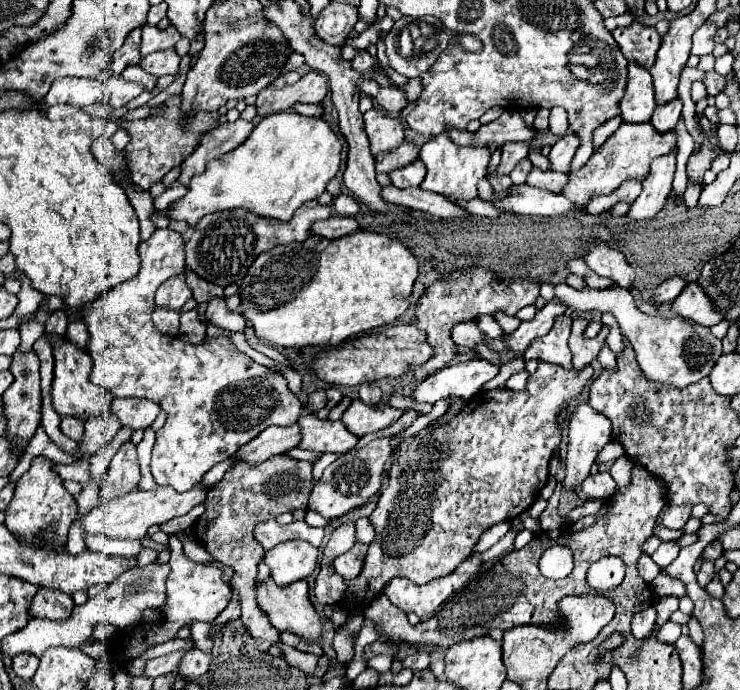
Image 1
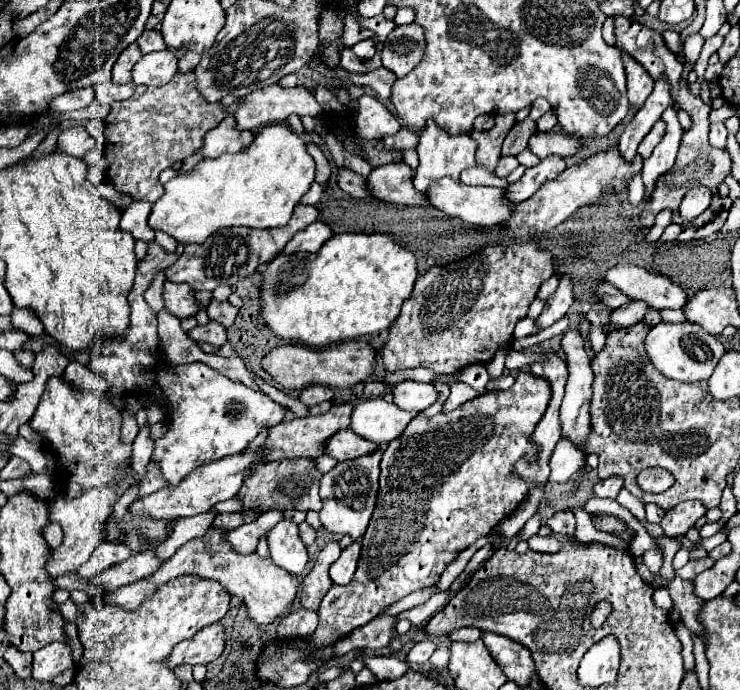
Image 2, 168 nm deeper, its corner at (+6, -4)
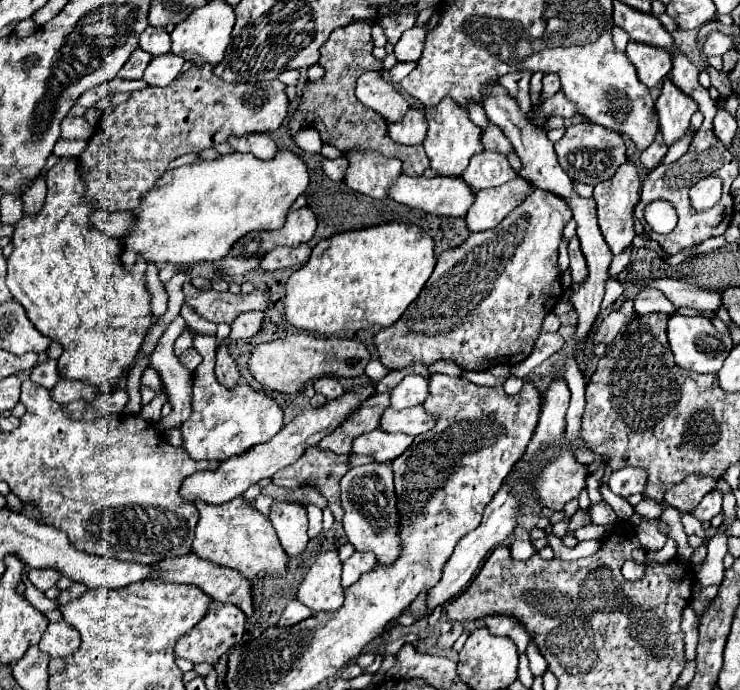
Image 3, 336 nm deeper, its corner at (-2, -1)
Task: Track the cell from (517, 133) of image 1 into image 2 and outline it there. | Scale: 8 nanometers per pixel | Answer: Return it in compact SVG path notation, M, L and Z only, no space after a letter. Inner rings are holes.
M536 132L530 138L528 148L538 158L548 158L552 154L560 158L570 158L582 150L582 140L566 134L554 134L554 132Z

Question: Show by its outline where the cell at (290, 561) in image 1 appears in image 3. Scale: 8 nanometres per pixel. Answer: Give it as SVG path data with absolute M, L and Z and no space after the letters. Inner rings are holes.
M272 503L270 521L288 557L300 555L308 545L306 507L294 503Z

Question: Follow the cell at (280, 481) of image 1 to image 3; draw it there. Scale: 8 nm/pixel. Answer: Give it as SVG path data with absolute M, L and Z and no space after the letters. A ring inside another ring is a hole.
M308 447L296 463L280 469L272 477L272 483L288 491L300 487L318 489L328 499L328 507L334 519L340 521L344 511L340 507L338 479L350 469L346 463L348 455L334 455L332 451L320 451L318 447Z

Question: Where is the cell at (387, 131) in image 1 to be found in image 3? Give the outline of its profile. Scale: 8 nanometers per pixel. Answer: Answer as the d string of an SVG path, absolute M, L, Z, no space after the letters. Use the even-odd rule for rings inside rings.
M368 71L358 77L356 97L376 113L380 113L388 123L400 123L400 119L410 109L404 95L392 87L386 79L378 75L378 71Z

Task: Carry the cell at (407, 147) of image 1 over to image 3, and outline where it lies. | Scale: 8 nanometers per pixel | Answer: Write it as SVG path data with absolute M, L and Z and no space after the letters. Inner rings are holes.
M410 109L400 123L390 125L390 137L396 143L402 145L420 145L426 137L428 123L424 119L424 113L418 109Z

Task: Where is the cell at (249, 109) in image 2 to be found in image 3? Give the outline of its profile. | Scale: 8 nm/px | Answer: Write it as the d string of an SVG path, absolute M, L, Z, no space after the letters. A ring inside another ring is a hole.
M208 63L192 65L186 73L174 79L168 87L146 87L134 91L126 103L116 105L100 121L86 151L80 155L78 171L88 183L88 197L96 201L98 209L132 211L138 207L148 191L154 189L168 163L184 153L198 153L202 149L224 143L230 135L268 133L276 131L288 115L286 85L278 79L260 83L226 83L212 73Z

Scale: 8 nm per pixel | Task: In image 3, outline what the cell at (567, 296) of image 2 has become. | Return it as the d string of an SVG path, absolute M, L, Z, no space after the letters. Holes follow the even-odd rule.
M574 237L568 245L568 253L570 253L570 273L572 273L572 285L580 285L586 277L588 277L588 269L586 269L586 259L584 253L580 249L580 241L578 237Z

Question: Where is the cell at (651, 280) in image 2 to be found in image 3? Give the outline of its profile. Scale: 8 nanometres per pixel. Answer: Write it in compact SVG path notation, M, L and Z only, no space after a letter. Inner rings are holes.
M652 277L642 283L648 289L662 291L672 305L678 307L690 307L696 311L716 311L720 307L720 293L718 291L706 291L696 285L688 285L680 279L672 277Z

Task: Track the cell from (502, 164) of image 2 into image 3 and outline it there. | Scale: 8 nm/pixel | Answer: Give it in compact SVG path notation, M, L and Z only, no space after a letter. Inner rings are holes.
M490 125L488 129L482 131L482 143L484 143L484 149L498 151L498 153L502 153L502 155L510 155L510 153L512 153L510 141L508 141L506 135L502 133L502 129L496 127L496 125Z

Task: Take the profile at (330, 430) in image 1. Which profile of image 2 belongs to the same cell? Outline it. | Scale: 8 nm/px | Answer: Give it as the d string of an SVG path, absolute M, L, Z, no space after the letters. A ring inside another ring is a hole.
M340 430L326 442L326 452L336 458L338 462L342 460L354 460L366 454L374 454L380 448L376 442L368 442L366 438L360 438L352 430Z

